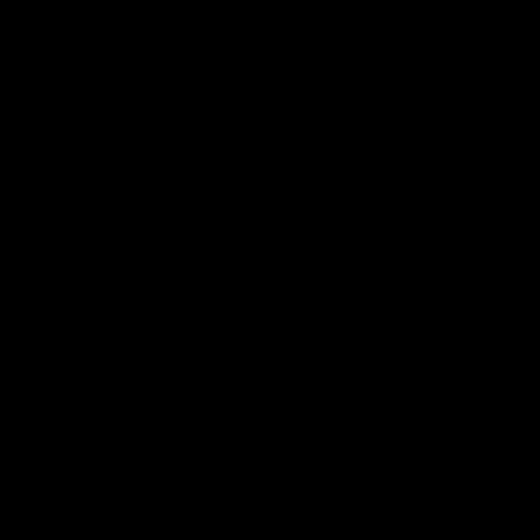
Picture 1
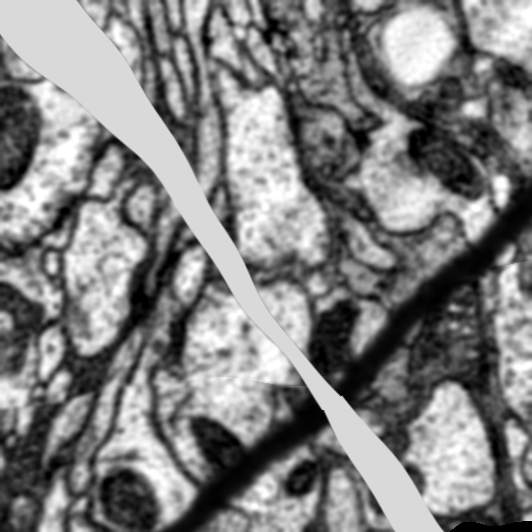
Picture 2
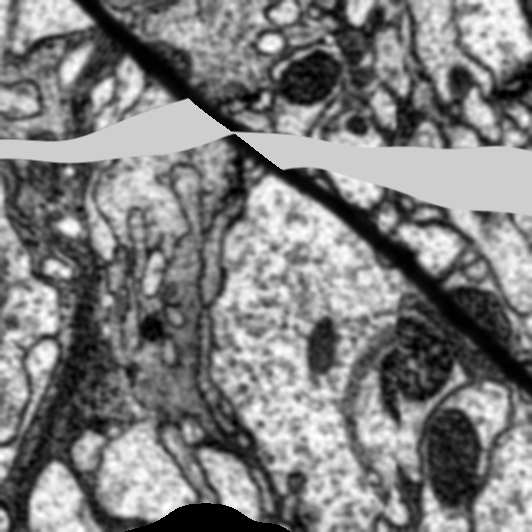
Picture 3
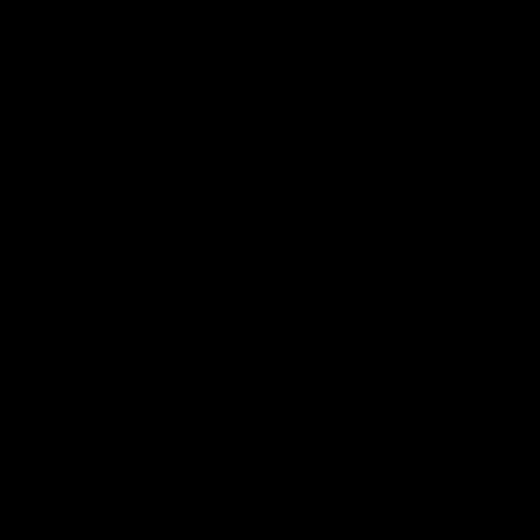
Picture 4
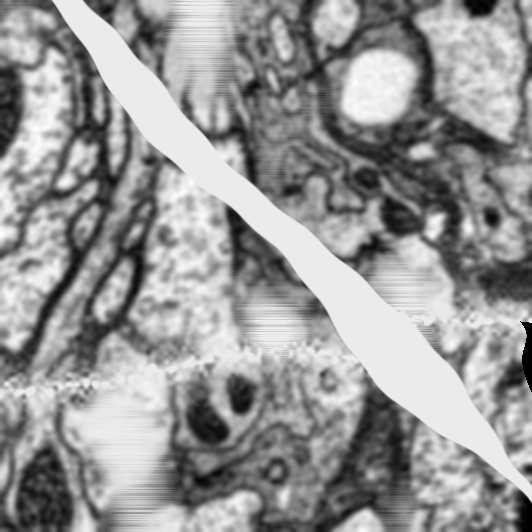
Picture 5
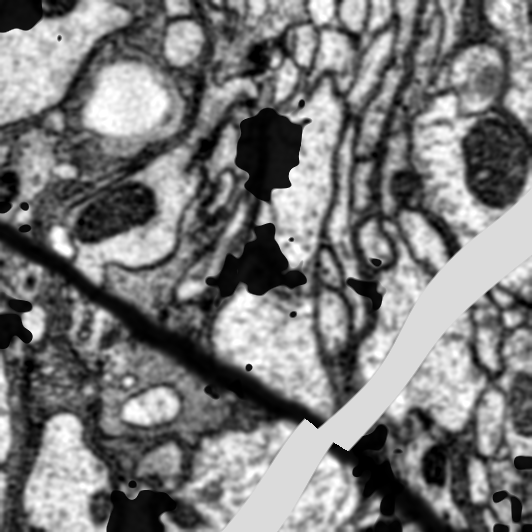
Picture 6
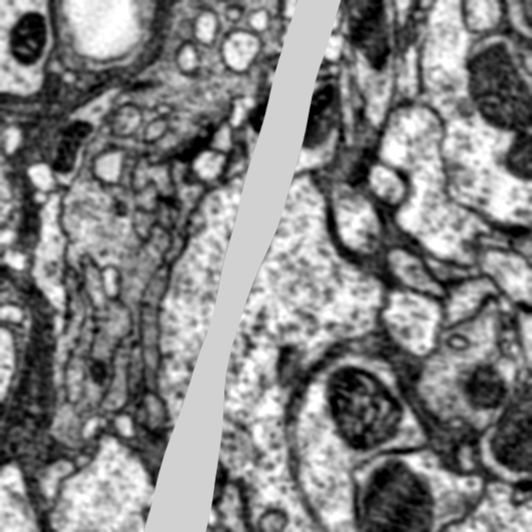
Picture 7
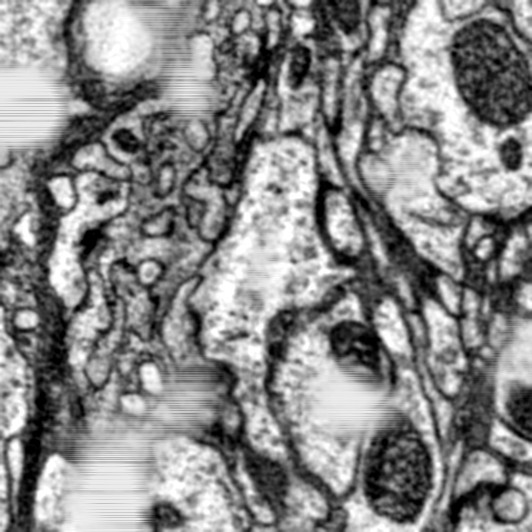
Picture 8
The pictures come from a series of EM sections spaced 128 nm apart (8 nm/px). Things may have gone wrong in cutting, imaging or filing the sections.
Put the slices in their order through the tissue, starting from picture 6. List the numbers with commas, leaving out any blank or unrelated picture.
6, 2, 5, 8, 7, 3

